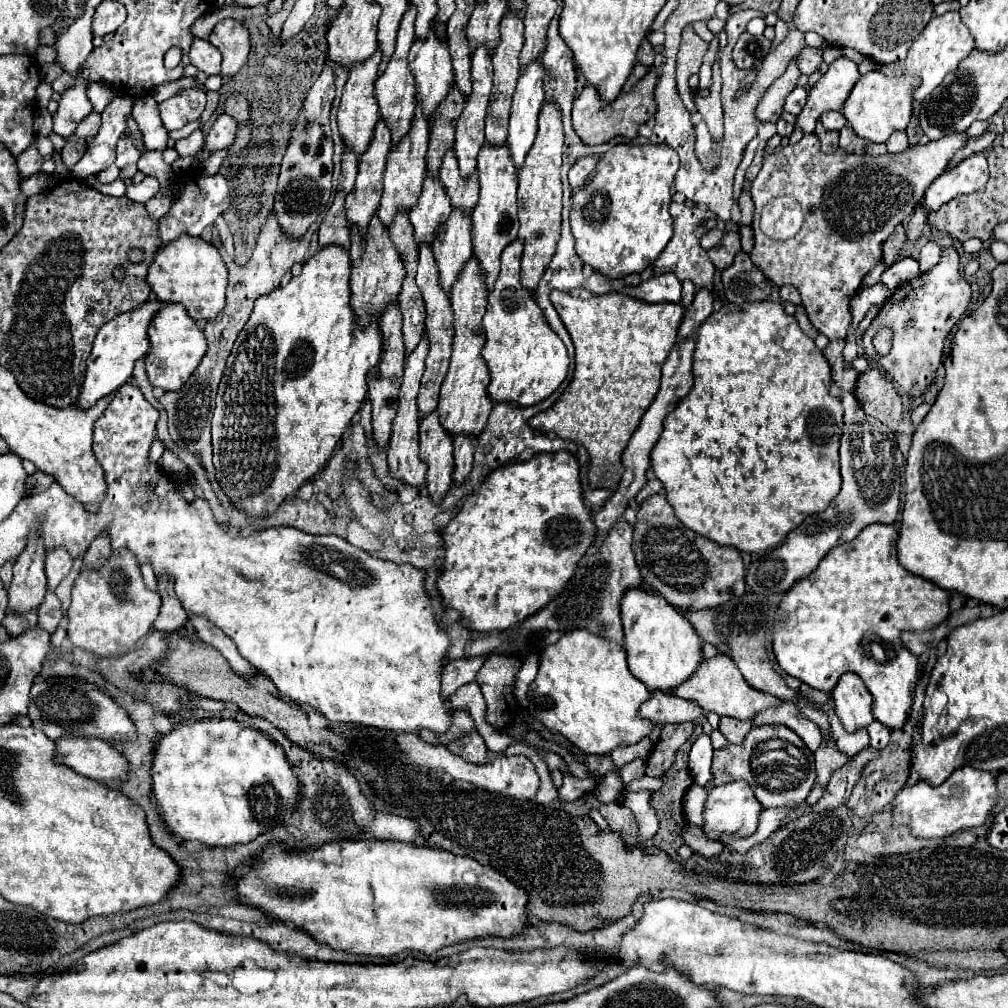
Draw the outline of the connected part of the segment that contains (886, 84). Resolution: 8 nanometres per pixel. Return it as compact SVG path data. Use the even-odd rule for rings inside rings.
M869 71L855 83L841 113L859 137L875 143L885 143L893 131L905 129L911 119L911 89L913 77L887 77L881 71Z

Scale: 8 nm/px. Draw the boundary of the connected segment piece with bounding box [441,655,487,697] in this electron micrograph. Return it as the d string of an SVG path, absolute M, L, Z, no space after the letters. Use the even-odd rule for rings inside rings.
M487 655L461 657L455 661L447 661L441 669L441 693L443 693L443 697L453 695L461 685L467 685L469 681L473 681L475 673L479 671L479 667L483 665L485 659L487 659Z

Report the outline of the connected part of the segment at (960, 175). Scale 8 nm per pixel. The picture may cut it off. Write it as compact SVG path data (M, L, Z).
M983 153L971 155L965 161L961 161L955 169L945 171L941 177L935 179L931 187L925 191L921 205L929 215L957 195L973 193L981 189L987 183L987 179L989 179L989 171L987 171L985 155Z

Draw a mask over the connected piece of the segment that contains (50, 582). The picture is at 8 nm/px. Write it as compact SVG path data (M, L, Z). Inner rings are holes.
M57 549L53 553L47 553L45 559L45 575L47 575L47 591L55 591L55 587L67 577L67 573L71 571L71 557L63 551Z

